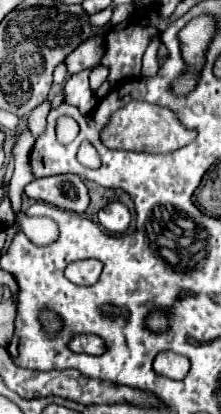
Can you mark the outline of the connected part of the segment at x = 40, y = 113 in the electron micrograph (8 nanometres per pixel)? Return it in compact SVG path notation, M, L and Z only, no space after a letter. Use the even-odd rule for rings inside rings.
M45 100L43 104L39 104L33 112L29 112L29 114L25 116L27 126L29 126L29 130L33 132L33 136L39 136L39 132L45 130L45 118L47 118L49 110L51 110L51 102Z

